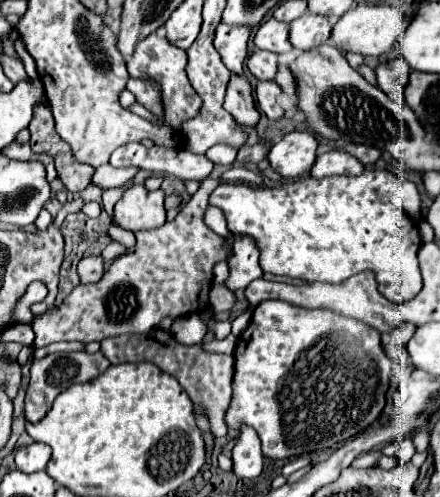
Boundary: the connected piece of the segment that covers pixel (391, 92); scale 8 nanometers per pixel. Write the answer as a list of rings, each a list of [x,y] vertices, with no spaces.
[[[402,56],[376,66],[378,86],[392,100],[402,100],[402,90],[408,84],[408,74],[410,66]]]

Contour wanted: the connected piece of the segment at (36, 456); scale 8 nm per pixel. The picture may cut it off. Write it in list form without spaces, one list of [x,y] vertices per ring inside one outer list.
[[[32,442],[16,450],[16,466],[20,472],[38,472],[44,470],[50,460],[50,448],[40,442]]]

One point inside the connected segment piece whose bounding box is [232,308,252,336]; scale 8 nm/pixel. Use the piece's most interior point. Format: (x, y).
(241, 322)

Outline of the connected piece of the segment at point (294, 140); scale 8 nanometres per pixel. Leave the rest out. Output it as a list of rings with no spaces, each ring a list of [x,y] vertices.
[[[294,130],[276,142],[268,152],[268,162],[274,172],[284,178],[298,178],[310,170],[316,160],[318,140],[310,132]]]

